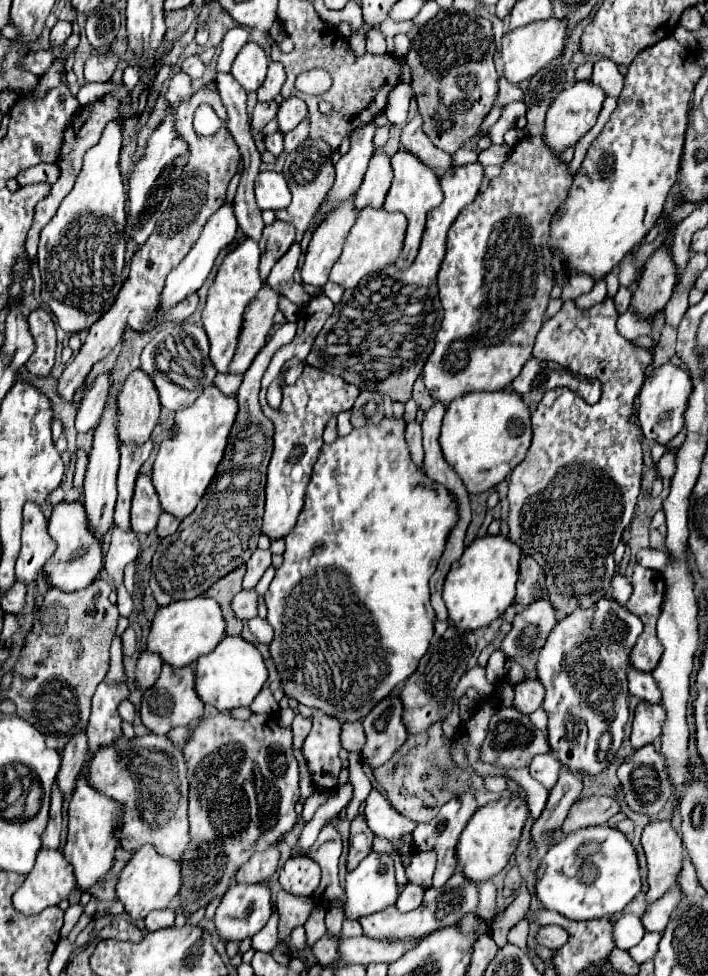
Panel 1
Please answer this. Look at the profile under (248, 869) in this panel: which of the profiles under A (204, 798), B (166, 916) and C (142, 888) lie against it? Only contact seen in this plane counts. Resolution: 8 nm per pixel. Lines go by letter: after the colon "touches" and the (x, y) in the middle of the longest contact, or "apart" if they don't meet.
A: touches (249, 858)
B: apart
C: apart

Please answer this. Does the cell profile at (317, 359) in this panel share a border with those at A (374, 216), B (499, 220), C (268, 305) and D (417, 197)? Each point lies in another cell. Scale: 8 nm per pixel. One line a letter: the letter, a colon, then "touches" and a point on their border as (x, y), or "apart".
A: touches (369, 274)
B: touches (436, 281)
C: apart
D: touches (425, 227)

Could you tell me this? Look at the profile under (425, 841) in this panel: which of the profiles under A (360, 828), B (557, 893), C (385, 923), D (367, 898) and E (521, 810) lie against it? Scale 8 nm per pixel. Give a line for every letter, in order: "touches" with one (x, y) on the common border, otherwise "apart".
A: apart
B: apart
C: touches (446, 881)
D: apart
E: touches (459, 838)

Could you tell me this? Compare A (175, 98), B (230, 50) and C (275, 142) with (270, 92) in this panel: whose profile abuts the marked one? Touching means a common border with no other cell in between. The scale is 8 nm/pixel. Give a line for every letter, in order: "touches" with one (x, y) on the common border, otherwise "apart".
A: apart
B: apart
C: apart

